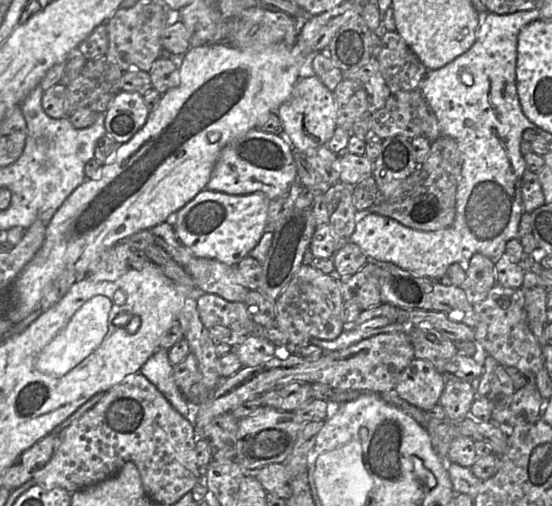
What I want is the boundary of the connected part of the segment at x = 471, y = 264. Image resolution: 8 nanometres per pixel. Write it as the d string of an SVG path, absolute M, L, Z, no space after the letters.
M475 253L465 266L466 284L464 286L471 303L483 301L497 283L495 263L480 253Z

